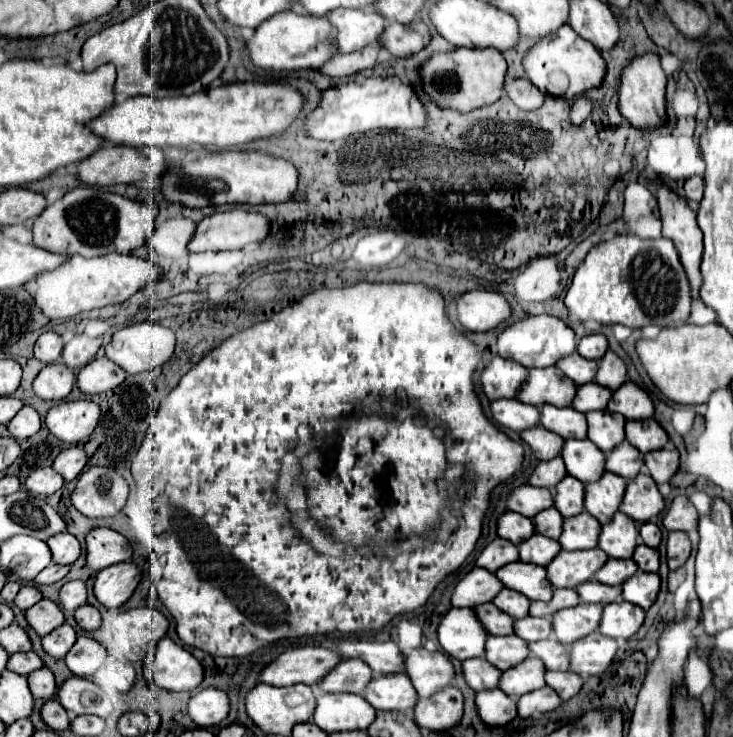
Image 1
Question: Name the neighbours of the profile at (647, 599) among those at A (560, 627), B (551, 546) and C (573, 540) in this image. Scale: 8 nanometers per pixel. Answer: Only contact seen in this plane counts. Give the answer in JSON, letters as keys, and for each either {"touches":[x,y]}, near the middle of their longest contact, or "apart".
{"A":"apart","B":"apart","C":"apart"}

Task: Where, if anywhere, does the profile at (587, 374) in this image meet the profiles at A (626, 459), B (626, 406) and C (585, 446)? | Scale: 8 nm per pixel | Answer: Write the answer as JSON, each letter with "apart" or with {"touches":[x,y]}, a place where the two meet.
{"A":"apart","B":"apart","C":"apart"}

